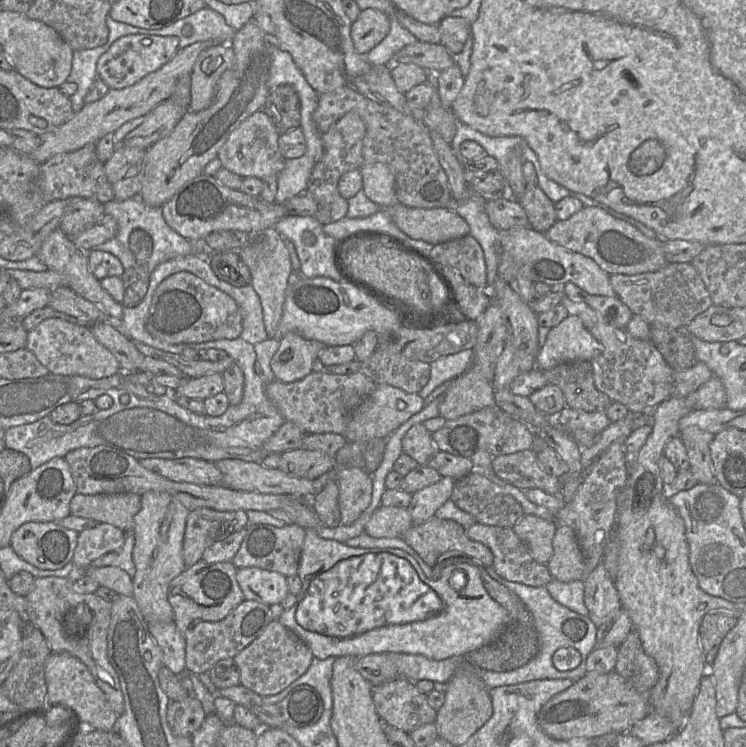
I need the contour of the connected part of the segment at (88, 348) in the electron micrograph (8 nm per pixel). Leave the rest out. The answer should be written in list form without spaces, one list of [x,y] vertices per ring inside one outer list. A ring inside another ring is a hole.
[[[59,318],[46,319],[29,331],[24,348],[52,375],[102,379],[121,372],[117,359],[95,339],[91,328],[71,324]]]

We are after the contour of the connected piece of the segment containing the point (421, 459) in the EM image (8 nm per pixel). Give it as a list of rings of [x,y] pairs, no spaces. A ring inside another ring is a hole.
[[[424,424],[412,426],[402,439],[403,452],[415,459],[419,465],[429,465],[433,456],[438,452],[432,433]]]

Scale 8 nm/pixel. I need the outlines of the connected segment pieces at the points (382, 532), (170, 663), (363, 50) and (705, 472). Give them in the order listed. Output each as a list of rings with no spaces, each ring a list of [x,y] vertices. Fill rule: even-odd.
[[[382,505],[367,520],[364,533],[374,538],[403,537],[413,525],[408,508]]]
[[[148,622],[148,630],[162,651],[163,666],[179,676],[186,672],[186,646],[183,634],[174,622]]]
[[[374,8],[362,10],[351,25],[351,39],[355,50],[366,56],[389,33],[390,19],[382,11]]]
[[[689,426],[679,432],[690,463],[690,471],[699,483],[717,483],[710,454],[710,443],[715,434],[697,426]]]

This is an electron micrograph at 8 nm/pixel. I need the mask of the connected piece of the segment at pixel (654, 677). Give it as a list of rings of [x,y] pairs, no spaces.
[[[634,628],[619,646],[615,671],[639,692],[651,690],[659,680],[658,665],[644,651]]]

